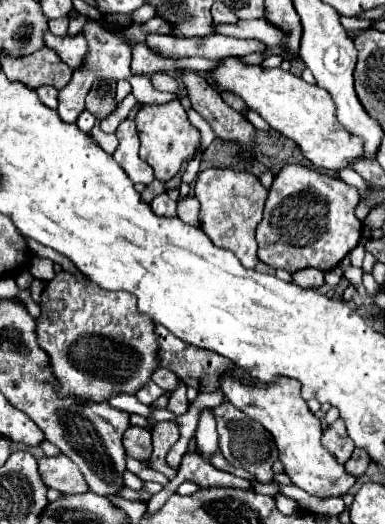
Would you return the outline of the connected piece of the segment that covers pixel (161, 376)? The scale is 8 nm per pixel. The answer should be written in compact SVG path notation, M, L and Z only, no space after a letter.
M159 368L159 370L155 370L153 376L151 376L151 380L153 380L157 386L161 386L161 388L165 388L165 390L171 390L171 392L179 386L179 378L173 376L167 368Z

